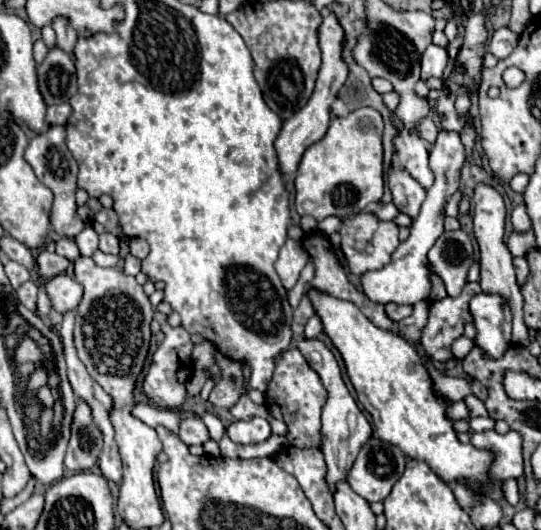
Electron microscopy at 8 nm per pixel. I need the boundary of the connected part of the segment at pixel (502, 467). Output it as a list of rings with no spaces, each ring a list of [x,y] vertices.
[[[495,430],[474,433],[470,443],[478,449],[496,452],[496,460],[490,470],[494,480],[504,482],[510,478],[518,480],[524,476],[522,438],[514,430],[510,430],[508,434],[498,434]]]

